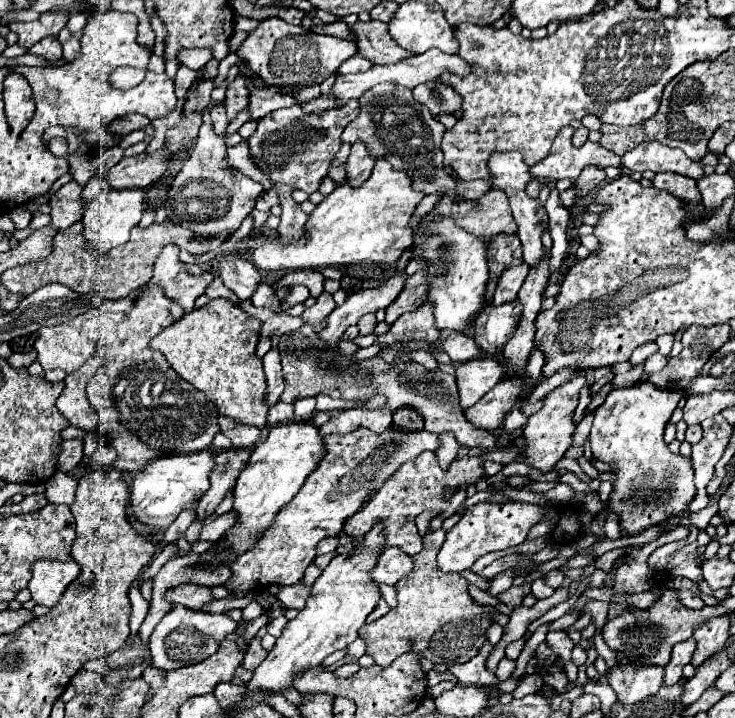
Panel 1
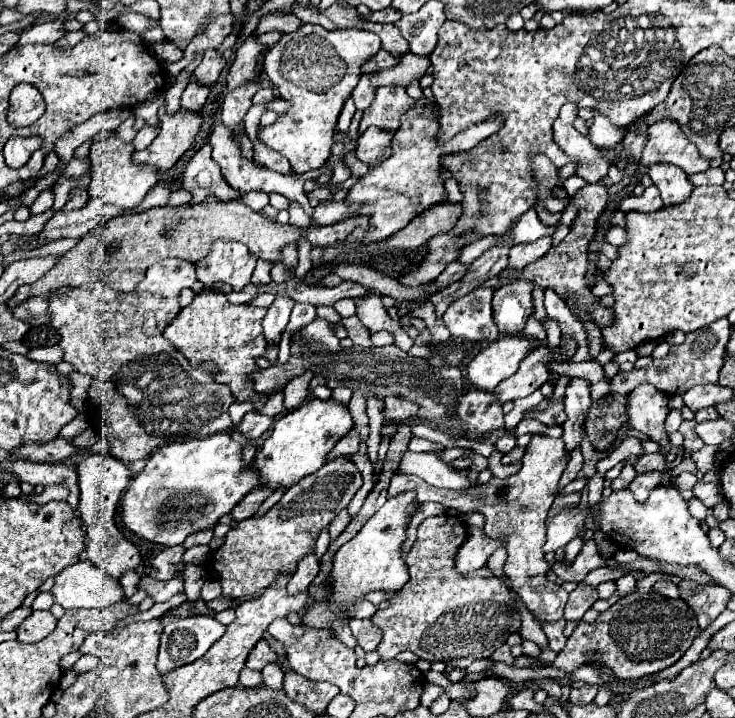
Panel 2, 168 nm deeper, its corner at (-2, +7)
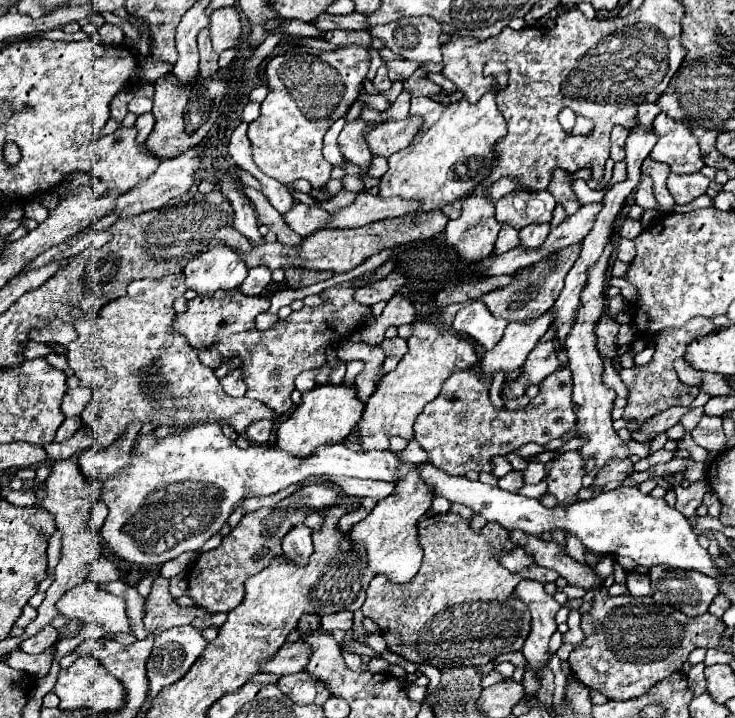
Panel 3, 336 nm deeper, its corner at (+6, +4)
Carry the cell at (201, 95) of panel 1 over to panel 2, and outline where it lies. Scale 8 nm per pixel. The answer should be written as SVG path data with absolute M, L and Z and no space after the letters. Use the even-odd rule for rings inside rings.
M206 50L194 76L200 80L200 84L216 84L224 68L226 68L226 60L222 58L222 54L218 50Z

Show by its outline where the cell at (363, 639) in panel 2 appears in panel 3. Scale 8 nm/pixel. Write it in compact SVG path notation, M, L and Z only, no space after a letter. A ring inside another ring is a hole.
M366 633L366 635L356 635L356 639L364 641L364 645L368 645L370 649L374 649L376 653L384 653L386 651L386 641L380 633Z

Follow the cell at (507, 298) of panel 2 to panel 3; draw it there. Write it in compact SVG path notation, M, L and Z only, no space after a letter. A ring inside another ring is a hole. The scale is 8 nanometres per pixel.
M580 245L568 247L564 251L558 251L552 259L544 259L544 261L524 269L524 271L518 271L514 283L510 283L508 287L502 287L498 291L486 293L482 297L482 301L486 303L486 307L490 309L492 315L496 315L500 319L506 319L508 323L512 323L512 321L528 321L532 317L538 317L540 313L546 313L554 305L556 295L564 287L564 277L572 269L578 255L580 255Z

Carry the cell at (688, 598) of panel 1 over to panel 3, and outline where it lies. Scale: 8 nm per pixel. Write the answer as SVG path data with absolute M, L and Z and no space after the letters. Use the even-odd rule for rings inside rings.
M628 573L626 577L626 587L630 591L630 595L638 597L638 595L652 595L652 585L650 585L650 579L648 575L638 575L638 573Z

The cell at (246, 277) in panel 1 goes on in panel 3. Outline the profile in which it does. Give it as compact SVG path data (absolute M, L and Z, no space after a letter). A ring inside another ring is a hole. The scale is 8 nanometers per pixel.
M224 243L194 255L184 267L184 279L188 289L198 295L212 295L214 291L232 291L238 289L248 273L248 267L242 263L236 251Z

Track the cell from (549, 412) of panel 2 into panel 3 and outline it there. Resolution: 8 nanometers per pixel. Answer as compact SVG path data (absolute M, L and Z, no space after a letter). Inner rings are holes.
M476 369L452 373L442 393L424 407L414 423L416 441L430 453L432 465L446 471L448 475L466 475L468 471L490 471L490 459L494 455L506 455L526 443L544 445L570 431L576 423L572 411L572 371L560 369L548 375L540 383L540 393L530 399L524 409L506 411L496 409L488 395L490 381Z

